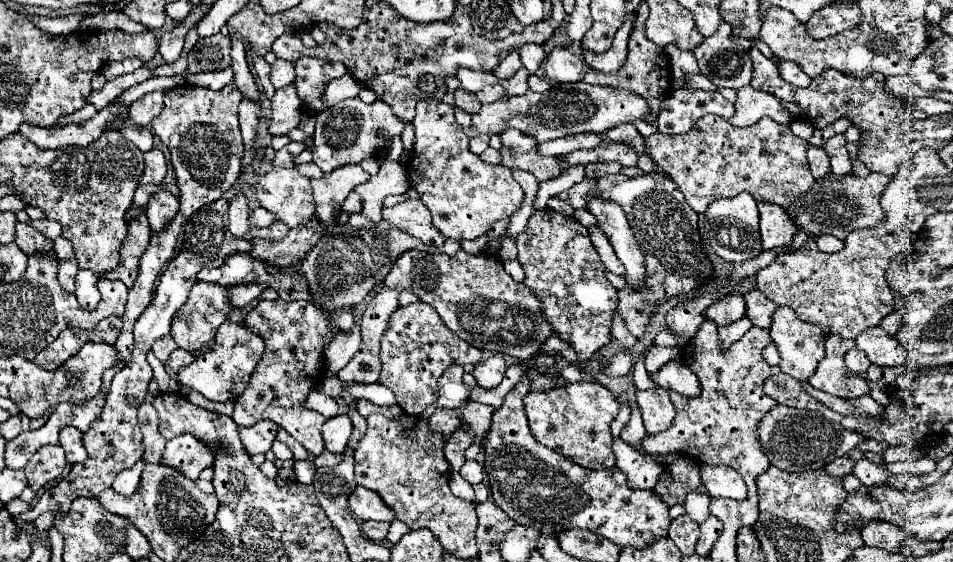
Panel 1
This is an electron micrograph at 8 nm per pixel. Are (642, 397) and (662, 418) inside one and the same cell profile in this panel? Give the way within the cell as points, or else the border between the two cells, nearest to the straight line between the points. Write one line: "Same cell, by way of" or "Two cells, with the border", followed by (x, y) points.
Same cell, by way of (655, 406)

